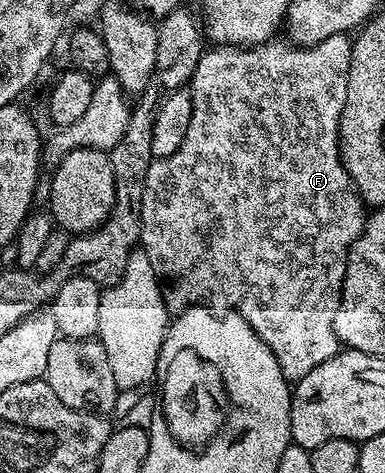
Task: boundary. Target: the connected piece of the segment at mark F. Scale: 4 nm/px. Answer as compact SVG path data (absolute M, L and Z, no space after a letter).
M338 34L338 35L337 35L337 36L329 36L329 40L321 40L321 41L320 41L320 42L318 42L318 43L317 43L317 44L313 44L313 45L312 45L312 46L308 46L308 47L306 47L306 46L297 46L297 45L294 45L294 44L292 44L292 43L291 43L291 42L290 42L290 41L287 41L287 40L282 40L282 41L283 41L283 42L279 42L279 41L280 41L280 40L272 40L272 41L270 41L270 42L264 42L264 43L262 43L262 44L256 44L256 45L253 45L253 46L248 46L248 47L246 47L246 48L223 48L223 49L220 49L220 50L219 50L219 51L218 51L218 53L219 53L219 55L215 55L215 54L211 54L211 53L208 53L208 54L207 54L207 55L206 55L206 57L204 57L204 59L203 59L203 61L202 61L202 63L201 63L201 74L204 74L204 76L205 76L205 77L207 77L207 79L203 79L203 78L202 78L202 76L199 76L199 77L196 77L196 78L195 78L195 79L194 79L194 82L193 82L193 91L192 91L192 98L193 98L193 116L192 116L192 117L191 117L191 119L190 119L190 120L189 120L189 128L188 128L188 129L187 129L187 131L186 131L186 132L185 132L185 140L181 140L181 148L177 148L177 152L173 152L173 156L165 156L165 157L164 157L164 158L157 158L157 159L154 159L154 161L152 161L152 163L151 163L151 167L150 167L150 168L149 168L149 172L148 172L148 173L147 173L147 175L146 175L146 176L145 176L145 180L144 180L144 181L143 181L143 196L142 196L142 199L141 199L141 217L142 217L142 220L143 220L143 233L142 233L142 235L141 235L141 246L142 246L142 249L144 249L144 250L146 250L146 251L147 251L147 254L148 254L148 256L149 256L149 260L151 260L151 261L152 261L152 263L153 263L153 264L154 264L154 266L155 266L155 268L156 268L156 270L157 270L157 271L158 271L158 273L159 273L159 274L160 274L160 275L162 275L162 277L163 277L163 278L164 278L164 279L166 279L166 277L167 277L167 278L168 278L168 280L169 280L169 281L171 281L171 291L170 291L170 290L169 290L169 289L168 289L168 290L167 290L167 291L166 291L166 294L165 294L165 297L166 297L166 304L167 304L167 306L168 306L168 307L171 307L171 308L174 308L174 306L179 306L179 307L178 307L178 308L186 308L186 307L188 307L188 306L190 306L190 305L192 305L192 304L199 304L199 303L202 303L202 302L203 302L203 301L204 301L204 300L211 300L211 299L207 299L207 298L211 298L211 297L215 297L215 298L224 298L224 300L225 300L225 301L227 301L227 302L228 302L228 304L229 304L229 305L231 305L231 306L228 306L228 307L231 307L231 308L237 308L237 310L238 310L238 313L240 313L240 314L242 314L242 316L243 316L243 319L244 319L244 320L246 320L246 321L247 321L247 322L248 322L248 324L250 324L250 325L251 325L251 327L252 327L252 328L254 328L254 330L258 330L258 331L259 331L259 338L260 338L260 339L261 339L261 340L265 340L265 344L269 344L269 348L270 348L270 349L271 349L271 350L272 350L272 352L273 352L273 353L274 353L274 354L276 354L276 356L277 356L277 357L278 357L278 358L279 358L279 363L280 363L280 364L281 364L281 368L282 368L282 369L283 369L283 374L284 374L284 376L285 376L285 377L286 377L286 378L287 378L287 379L288 379L288 380L298 380L298 379L301 379L301 378L303 378L303 377L304 377L304 376L305 376L305 375L307 375L307 374L308 374L308 373L309 373L309 372L313 372L313 368L317 368L317 364L321 364L321 363L322 363L322 362L324 362L324 361L325 361L325 360L329 360L329 359L330 359L330 358L331 358L331 357L332 357L332 356L334 356L334 355L335 355L335 354L338 354L338 353L340 353L340 350L341 350L341 343L340 343L340 341L339 341L339 337L338 337L338 336L337 336L337 332L336 332L336 331L335 331L335 328L334 328L334 326L333 326L333 320L334 320L334 317L335 317L335 316L337 316L337 308L338 308L338 307L339 307L339 305L340 305L340 304L341 304L341 292L342 292L342 291L343 291L343 281L344 281L344 280L345 280L345 268L346 268L346 267L347 267L347 257L348 257L348 256L349 256L349 252L350 252L350 251L351 251L351 246L352 246L352 244L353 244L353 243L354 243L354 242L356 242L356 241L357 241L357 240L358 240L358 239L359 239L359 235L360 235L360 234L362 234L362 233L363 233L363 224L364 224L364 221L365 221L365 213L364 213L364 214L363 214L363 210L364 210L364 211L365 211L365 203L364 203L364 201L363 201L363 199L362 199L362 198L360 198L360 197L359 197L359 194L358 194L358 193L357 193L357 191L355 191L355 185L353 185L353 183L351 183L351 177L350 177L350 176L349 176L349 172L348 172L348 171L347 171L347 169L346 169L346 168L345 168L345 164L344 164L344 163L343 163L343 155L342 155L342 153L341 153L341 139L340 139L340 137L339 137L339 121L340 121L340 120L341 120L341 112L342 112L342 111L343 111L343 109L344 109L344 108L345 108L345 96L346 96L346 95L347 95L347 85L348 85L348 84L349 84L349 68L350 68L350 67L351 67L351 48L352 48L352 45L353 45L353 42L352 42L352 39L351 39L351 38L350 38L350 37L348 37L348 35L347 35L347 34Z

